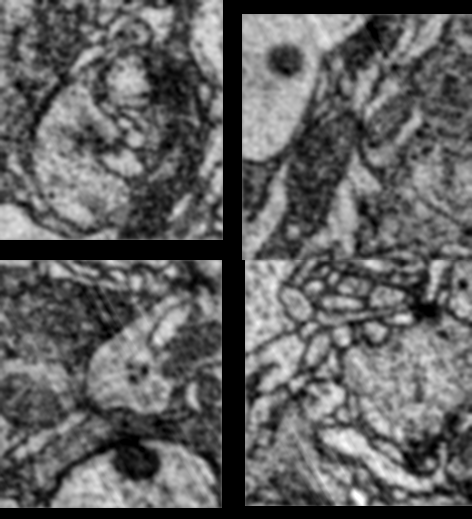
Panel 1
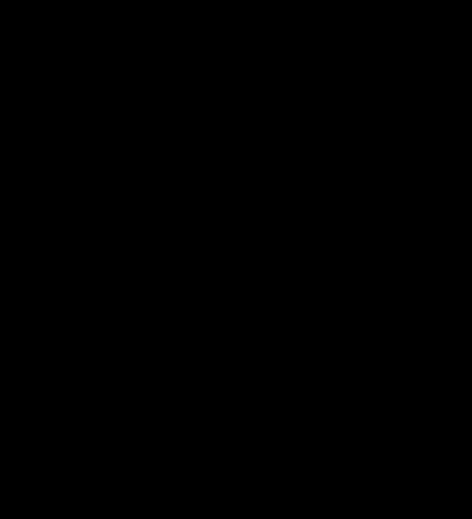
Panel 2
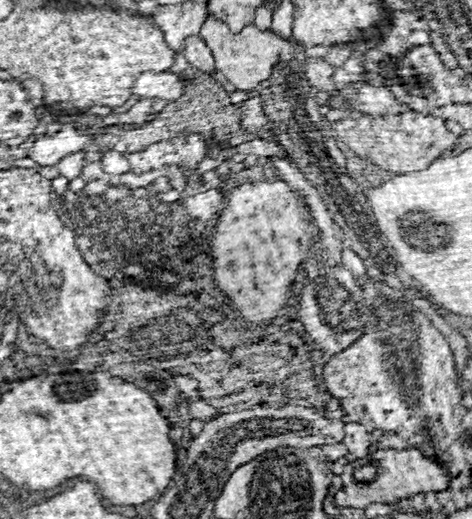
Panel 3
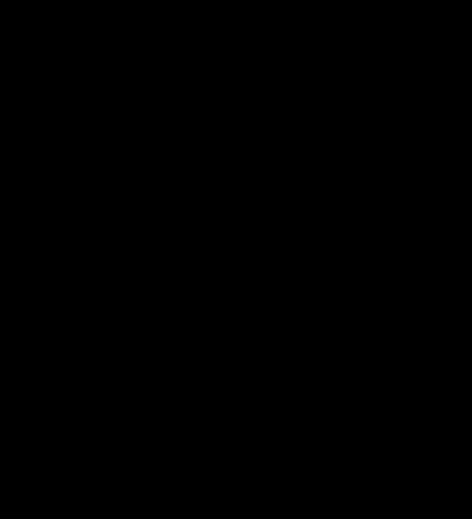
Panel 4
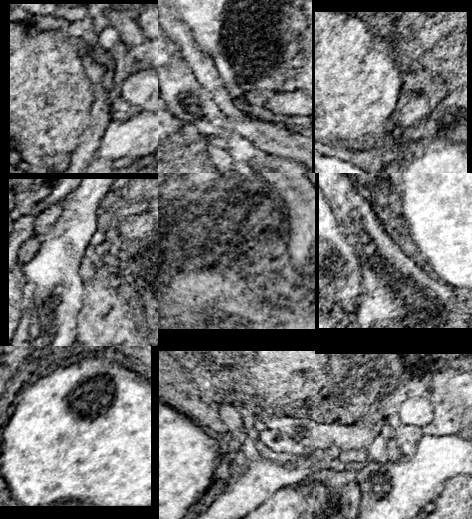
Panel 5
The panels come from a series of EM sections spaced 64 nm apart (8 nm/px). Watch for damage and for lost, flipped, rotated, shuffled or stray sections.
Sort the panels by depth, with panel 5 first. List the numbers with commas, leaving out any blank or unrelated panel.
5, 1, 3

